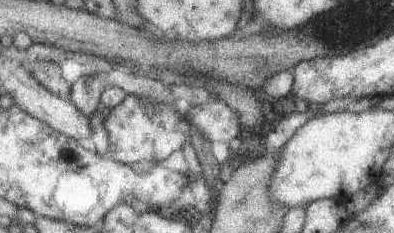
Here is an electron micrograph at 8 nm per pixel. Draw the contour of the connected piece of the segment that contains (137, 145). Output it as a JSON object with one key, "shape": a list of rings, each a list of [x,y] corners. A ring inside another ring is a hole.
{"shape":[[[129,94],[120,105],[112,109],[110,117],[105,121],[105,127],[110,137],[109,156],[113,157],[118,162],[132,165],[142,160],[156,160],[159,163],[159,161],[168,159],[174,151],[184,149],[184,145],[188,143],[186,133],[181,131],[178,126],[180,125],[180,121],[186,120],[187,117],[182,119],[180,109],[176,104],[158,104],[152,99],[146,104],[146,100],[146,98],[142,98],[136,94]]]}

